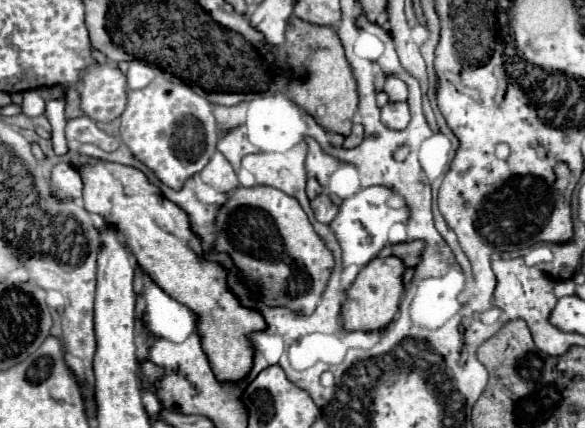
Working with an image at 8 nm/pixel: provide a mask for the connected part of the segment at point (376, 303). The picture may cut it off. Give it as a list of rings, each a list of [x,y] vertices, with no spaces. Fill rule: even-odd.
[[[396,257],[372,259],[358,273],[356,281],[352,283],[352,287],[346,295],[346,301],[342,305],[342,327],[346,331],[382,331],[382,329],[386,329],[398,311],[400,295],[404,291],[402,273],[404,273],[404,265]]]

